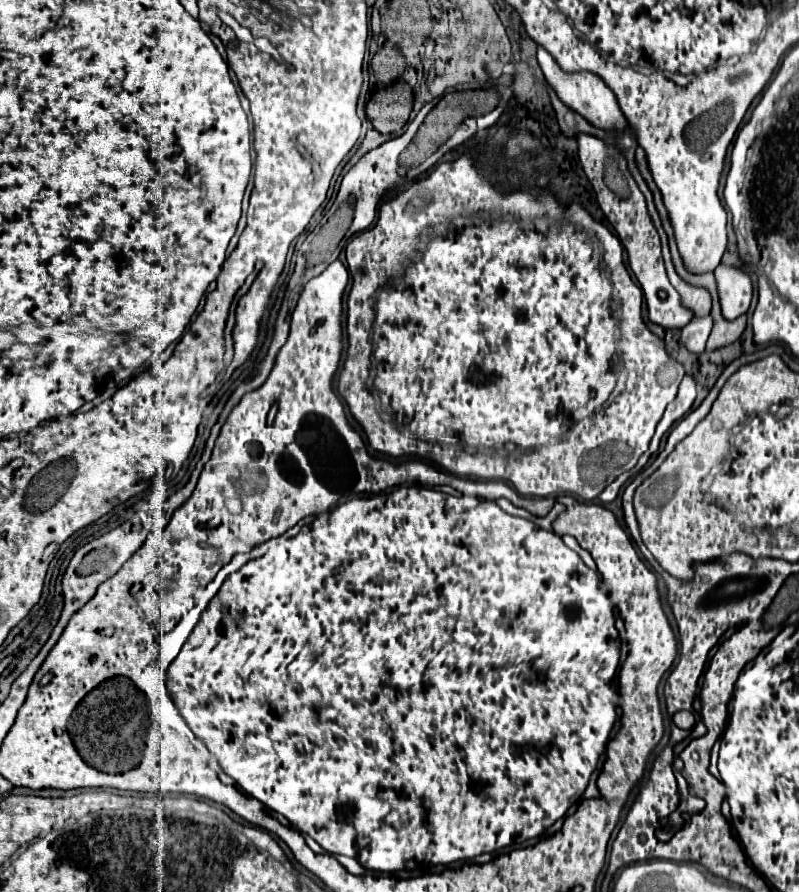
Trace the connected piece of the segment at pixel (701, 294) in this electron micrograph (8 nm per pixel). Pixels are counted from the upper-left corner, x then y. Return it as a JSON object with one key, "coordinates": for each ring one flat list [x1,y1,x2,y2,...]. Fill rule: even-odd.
{"coordinates":[[665,256,665,266,667,266,667,276,669,282,677,288,677,292,681,294,681,300,685,306,689,306,695,316,705,316,711,312,711,294,707,288,699,288,699,286,691,286,687,284,677,272,675,266,671,262,671,256]]}

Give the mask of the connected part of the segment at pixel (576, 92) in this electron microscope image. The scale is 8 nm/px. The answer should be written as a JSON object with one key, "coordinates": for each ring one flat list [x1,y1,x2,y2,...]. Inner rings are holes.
{"coordinates":[[541,46,537,48,537,60,539,60,539,66,541,66,547,82,553,86,553,90,563,100,563,104,567,104,571,110,579,112,593,126,599,126,599,128,605,128,605,130,609,130,609,128,623,130,627,126,627,120,625,120,623,112,619,110,619,104,617,104,617,98,615,98,613,90,609,90,597,74,591,74,591,72,565,72,565,70,561,70,561,66,557,66,555,58,547,50,543,50]]}

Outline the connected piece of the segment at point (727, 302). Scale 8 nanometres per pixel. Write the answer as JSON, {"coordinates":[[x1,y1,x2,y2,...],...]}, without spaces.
{"coordinates":[[719,264,715,270,717,288,721,296,721,310,727,320,735,320,737,316,749,310,753,298,753,282,749,274,735,266]]}

